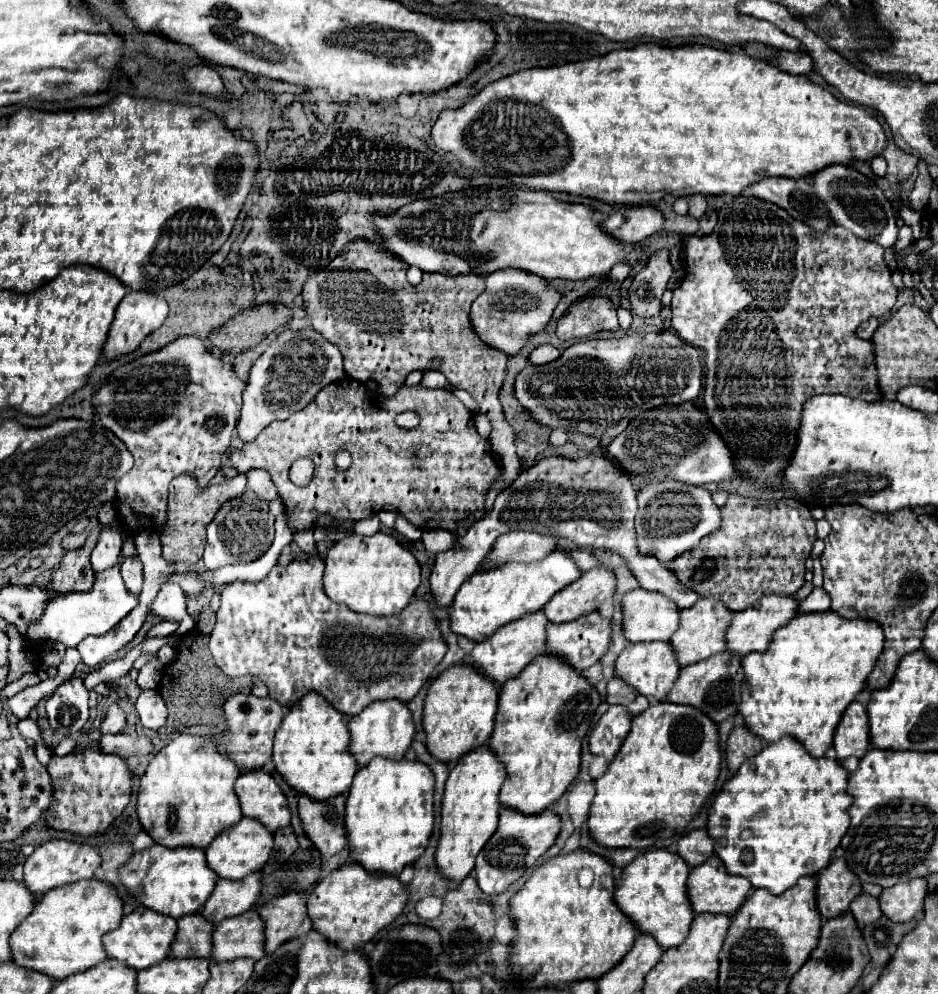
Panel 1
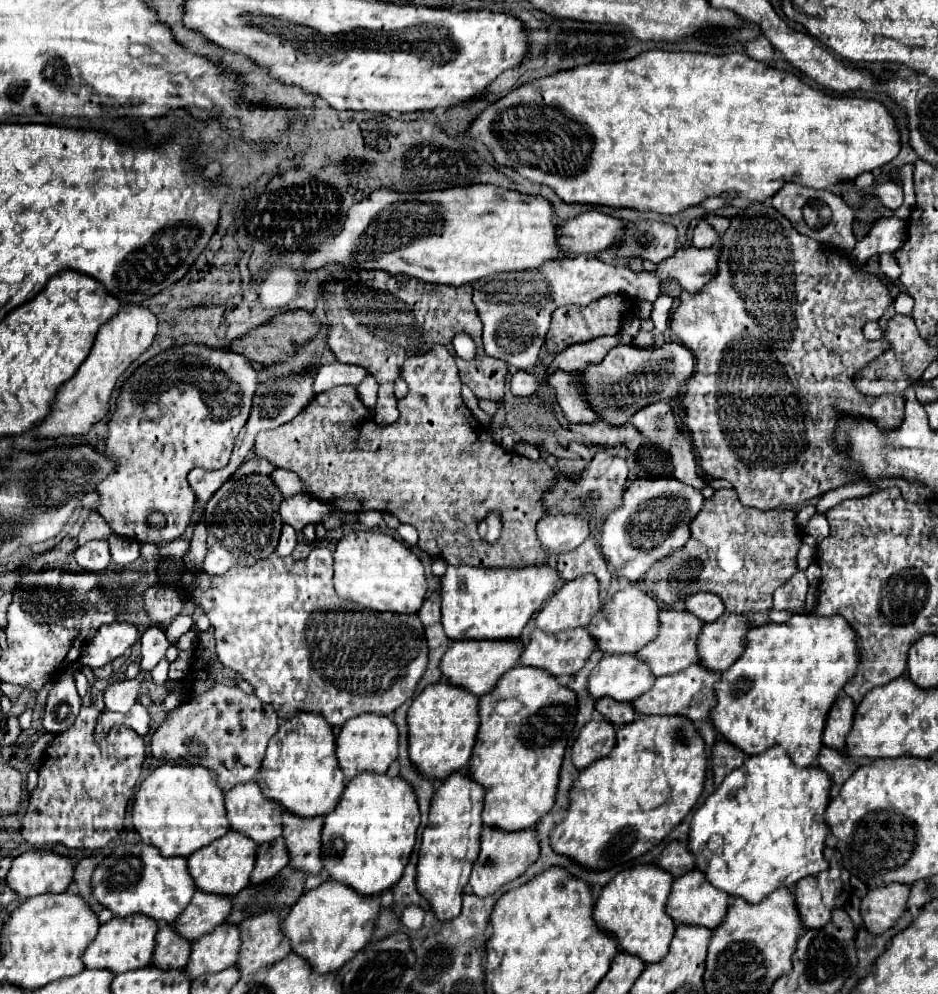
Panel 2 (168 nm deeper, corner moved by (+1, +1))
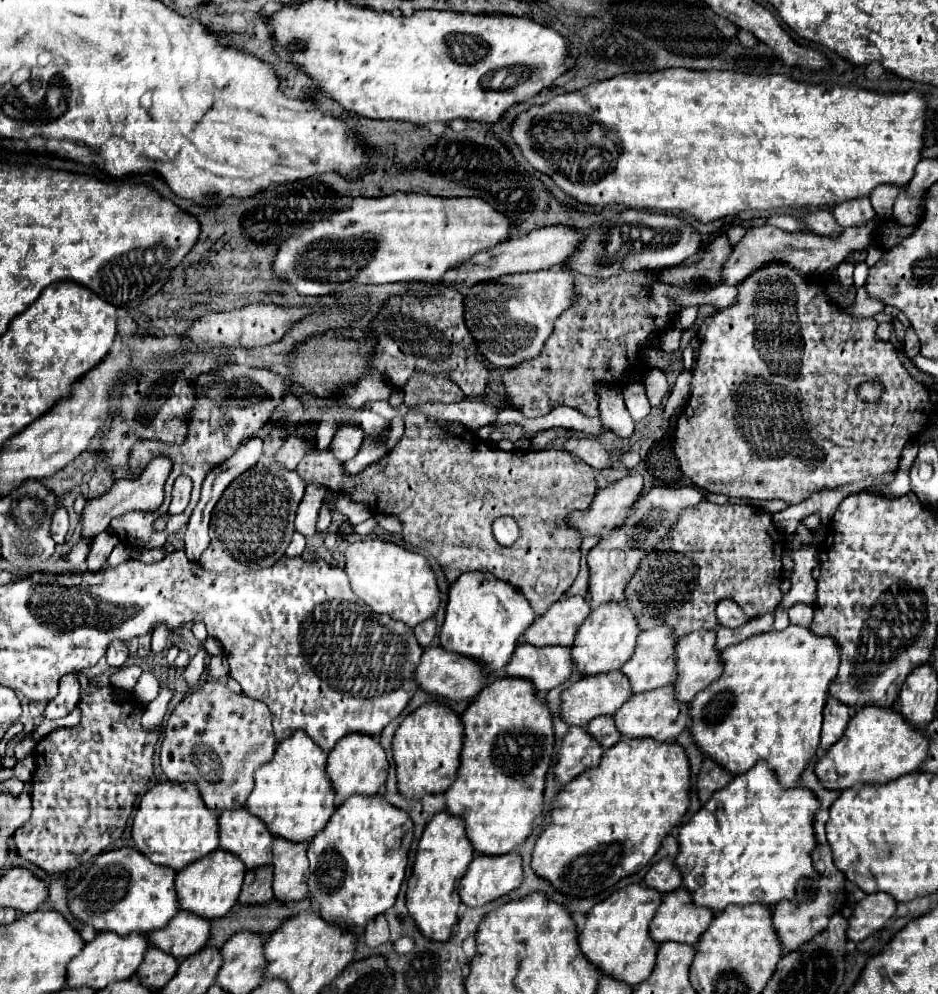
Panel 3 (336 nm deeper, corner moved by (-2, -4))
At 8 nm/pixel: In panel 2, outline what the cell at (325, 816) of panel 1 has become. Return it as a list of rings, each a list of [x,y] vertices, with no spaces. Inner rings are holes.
[[[284,811],[284,839],[290,853],[290,865],[306,873],[322,871],[322,827],[324,815],[318,817],[298,817]]]

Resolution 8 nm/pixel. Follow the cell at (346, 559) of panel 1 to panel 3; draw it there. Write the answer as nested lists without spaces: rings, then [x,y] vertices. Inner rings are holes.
[[[361,540],[353,542],[345,552],[347,564],[345,572],[351,582],[351,590],[373,608],[373,612],[389,614],[393,620],[405,622],[409,628],[415,628],[423,620],[429,620],[439,610],[439,586],[431,564],[425,556],[409,552],[397,544],[383,540]]]

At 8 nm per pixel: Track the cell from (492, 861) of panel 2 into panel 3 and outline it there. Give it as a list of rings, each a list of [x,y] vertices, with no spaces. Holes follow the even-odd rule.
[[[511,852],[509,856],[497,856],[497,860],[485,860],[475,856],[469,864],[463,880],[459,882],[461,902],[467,906],[489,904],[513,890],[523,882],[521,856]]]

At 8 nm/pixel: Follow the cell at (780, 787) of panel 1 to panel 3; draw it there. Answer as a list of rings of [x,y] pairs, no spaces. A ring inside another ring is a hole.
[[[757,762],[745,774],[735,776],[679,830],[679,854],[673,864],[683,878],[683,888],[691,894],[691,902],[721,912],[729,904],[773,906],[781,900],[791,900],[795,896],[795,884],[801,878],[817,876],[811,862],[811,850],[817,846],[813,832],[813,814],[817,808],[819,800],[813,792],[799,786],[781,788],[775,772],[765,762]]]

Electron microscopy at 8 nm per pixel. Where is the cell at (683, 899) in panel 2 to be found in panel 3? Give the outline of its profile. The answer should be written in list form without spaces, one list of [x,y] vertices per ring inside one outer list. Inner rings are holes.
[[[677,888],[663,896],[661,908],[657,908],[649,924],[649,936],[657,944],[667,940],[697,944],[709,920],[713,920],[713,912],[709,912],[709,908],[693,908],[693,904],[689,904],[689,892]]]

